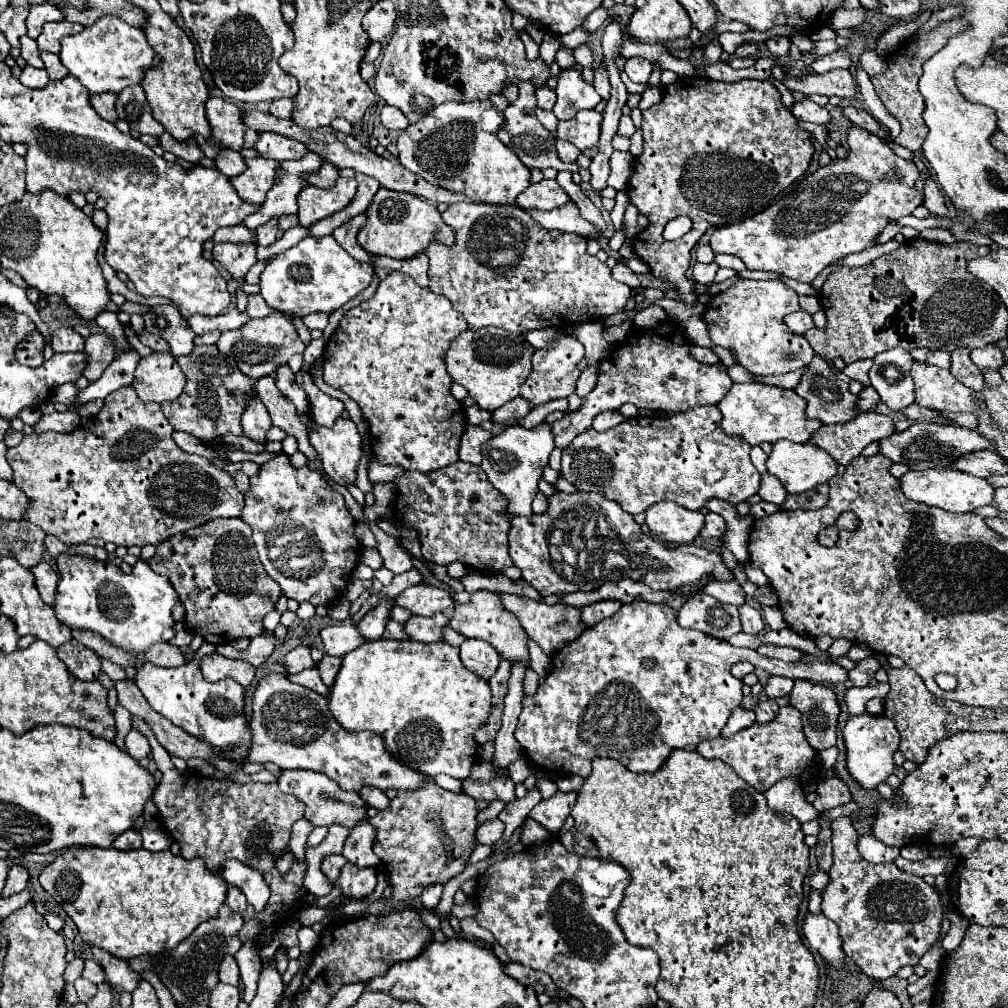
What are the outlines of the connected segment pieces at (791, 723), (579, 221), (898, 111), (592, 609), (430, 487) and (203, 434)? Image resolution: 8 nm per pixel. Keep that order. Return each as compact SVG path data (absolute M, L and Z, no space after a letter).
M783 706L773 722L767 726L753 724L751 728L745 728L731 738L715 738L699 744L697 752L705 758L719 758L725 764L729 764L747 784L751 784L757 790L767 790L775 782L787 776L799 776L799 780L817 778L817 752L809 746L803 726L801 726L801 714L793 706Z
M569 202L561 208L555 208L551 212L537 212L531 210L529 212L543 228L547 230L561 230L561 232L573 232L573 234L581 234L581 236L591 236L597 234L599 228L587 220L581 218L579 206L575 202Z
M949 20L949 22L943 22L939 28L935 28L933 32L929 34L923 34L919 36L917 40L909 40L905 42L905 52L901 52L901 56L891 56L889 58L889 68L885 74L881 76L873 76L873 84L875 84L875 90L881 98L881 102L887 106L887 110L901 122L901 128L903 128L903 134L897 136L897 140L893 140L895 144L911 150L911 152L919 152L921 146L923 146L923 136L927 134L927 126L921 118L923 114L923 96L919 94L917 90L917 84L919 84L919 78L921 78L921 62L927 60L927 56L939 52L947 38L951 34L955 34L955 30L959 30L959 22L955 20Z
M603 600L603 602L595 602L591 606L583 606L581 612L583 612L583 622L587 626L595 626L597 622L605 620L605 618L611 618L623 604L617 602L617 600Z
M455 462L451 466L445 466L443 470L435 470L431 474L407 474L407 478L399 478L397 490L397 502L395 508L399 512L401 522L407 522L411 528L419 532L421 552L431 554L431 562L447 566L449 562L457 560L465 566L479 570L479 572L497 572L505 566L511 566L511 558L507 552L507 532L511 528L509 518L503 516L507 508L507 500L487 482L487 476L483 474L481 466L469 464L469 462Z
M215 344L195 346L189 356L179 356L177 362L187 376L187 386L177 400L161 404L161 410L173 430L187 432L203 442L211 442L215 436L223 436L227 432L239 434L243 406L247 406L255 394L253 380L237 368L235 360L219 352Z

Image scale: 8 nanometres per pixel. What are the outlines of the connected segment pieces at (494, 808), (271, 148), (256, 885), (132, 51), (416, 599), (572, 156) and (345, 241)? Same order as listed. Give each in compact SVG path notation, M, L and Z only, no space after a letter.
M499 800L490 802L489 806L478 813L477 815L477 827L481 826L485 821L492 818L496 818L498 814L504 809L505 804Z
M263 132L259 136L259 142L255 144L255 150L263 156L263 158L273 158L273 160L299 160L305 154L309 154L307 146L303 146L297 140L285 138L281 134L273 134L273 132Z
M231 860L223 864L223 870L219 872L219 876L229 884L237 886L247 896L247 902L253 906L255 912L265 912L265 908L269 906L271 890L257 870L251 870L249 866L243 866L241 862Z
M113 14L101 16L95 24L85 26L83 32L79 34L65 36L61 40L59 56L63 66L67 66L67 70L75 78L79 78L91 94L103 94L103 92L119 94L123 88L141 84L145 72L151 70L151 66L161 64L161 58L149 46L145 32L141 28L123 22L119 16Z
M417 584L407 588L395 598L395 604L401 608L411 610L417 616L433 616L437 612L445 612L453 606L453 598L447 590L431 586L431 584Z
M557 140L557 142L555 142L555 148L557 148L559 158L561 158L563 162L575 162L577 156L581 154L581 150L575 150L575 146L571 146L571 144L565 142L565 140Z
M361 212L361 214L357 214L355 218L351 218L349 222L345 222L343 226L339 226L339 228L333 232L333 236L335 236L335 240L337 240L353 258L369 264L369 260L371 260L371 258L369 258L369 252L365 252L365 250L359 246L359 242L357 242L359 228L361 228L365 222L367 222L367 214Z

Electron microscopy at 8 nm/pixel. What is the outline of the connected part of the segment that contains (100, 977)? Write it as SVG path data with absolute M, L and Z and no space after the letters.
M87 960L85 970L83 970L83 978L91 980L93 984L101 984L101 982L105 982L105 970L103 970L103 966L99 962Z

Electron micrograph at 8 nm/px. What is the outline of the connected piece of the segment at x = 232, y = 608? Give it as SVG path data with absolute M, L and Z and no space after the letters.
M215 518L215 522L175 534L175 538L157 546L149 566L171 580L187 608L187 628L199 632L211 644L233 642L241 636L261 636L265 632L263 616L275 608L283 594L263 570L251 528L241 518Z

